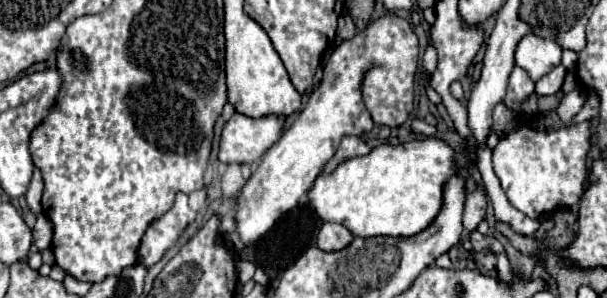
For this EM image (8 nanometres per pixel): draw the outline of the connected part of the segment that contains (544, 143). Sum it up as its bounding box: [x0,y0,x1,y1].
[493,121,589,219]

